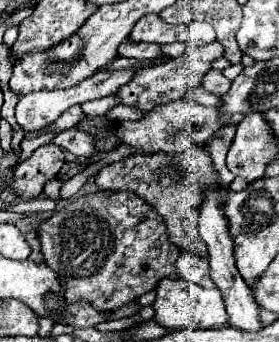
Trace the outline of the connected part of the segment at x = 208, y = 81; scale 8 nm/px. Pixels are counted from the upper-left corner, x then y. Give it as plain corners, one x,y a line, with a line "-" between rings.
209,70
209,72
203,76
201,86
203,86
205,90
209,90
211,94
221,96
221,94
225,94
225,92
231,88
231,82
229,82
219,70

